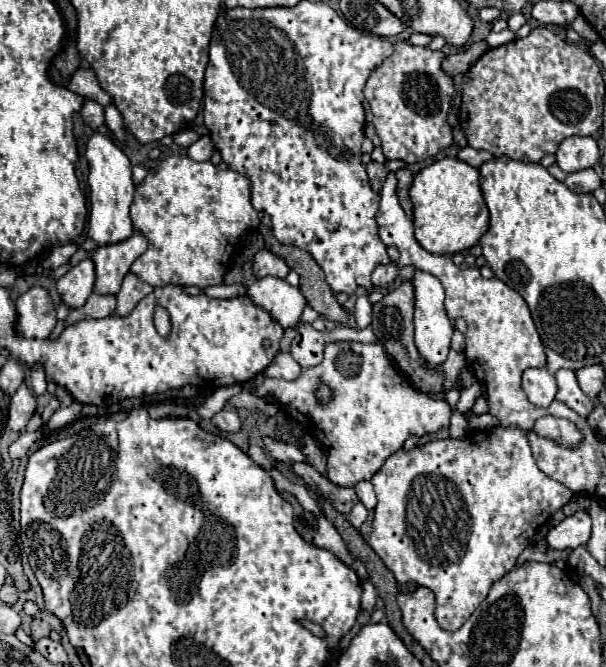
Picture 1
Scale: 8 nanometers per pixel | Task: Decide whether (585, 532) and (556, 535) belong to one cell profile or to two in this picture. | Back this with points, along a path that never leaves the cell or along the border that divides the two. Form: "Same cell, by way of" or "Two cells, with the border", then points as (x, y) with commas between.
Same cell, by way of (571, 533)

